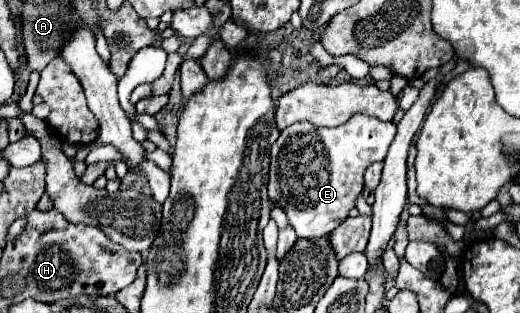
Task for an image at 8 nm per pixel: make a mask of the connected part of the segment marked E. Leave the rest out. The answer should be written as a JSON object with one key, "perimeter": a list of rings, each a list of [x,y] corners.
{"perimeter":[[[360,113],[332,129],[314,127],[310,123],[286,127],[270,151],[270,203],[284,209],[288,223],[300,239],[312,241],[328,235],[342,225],[356,207],[356,199],[364,191],[364,171],[372,163],[384,161],[394,135],[396,125],[392,121],[384,123]]]}

